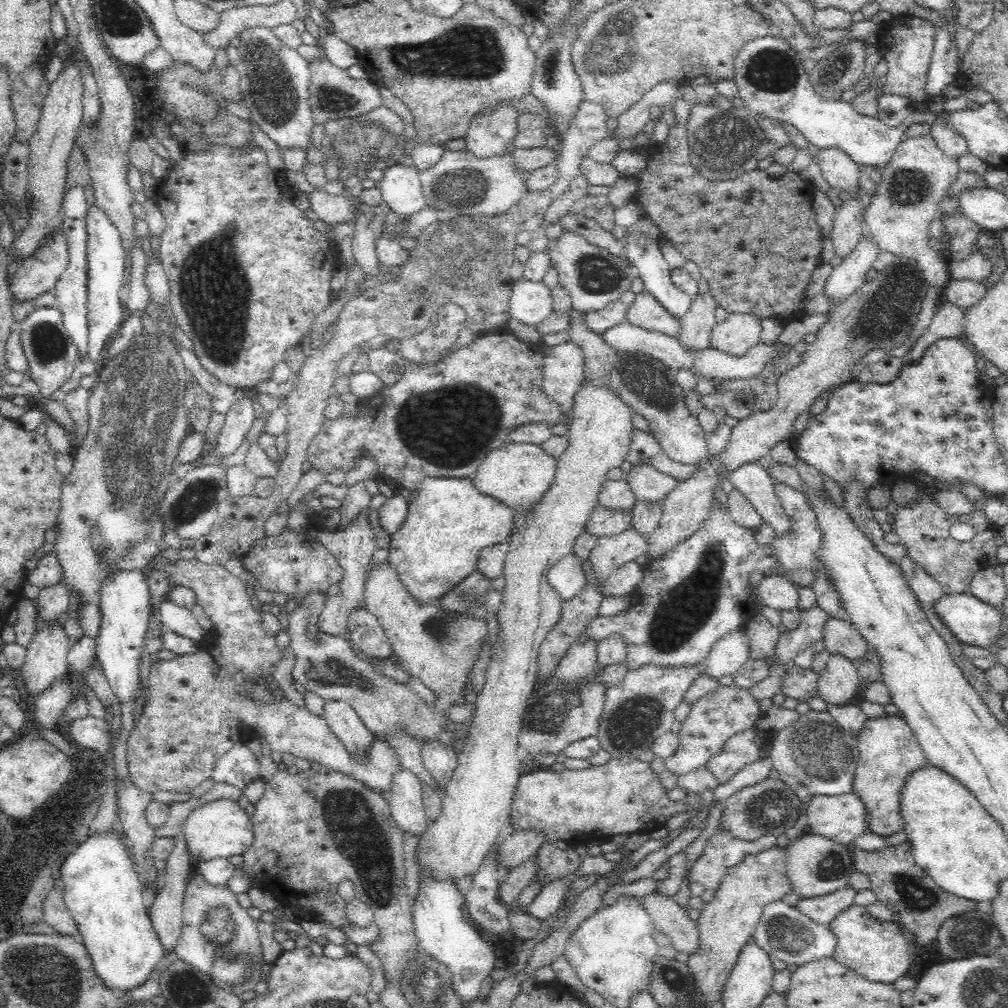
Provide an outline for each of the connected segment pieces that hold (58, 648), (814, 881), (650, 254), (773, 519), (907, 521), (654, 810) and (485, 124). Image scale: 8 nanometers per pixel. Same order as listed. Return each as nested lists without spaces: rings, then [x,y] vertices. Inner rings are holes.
[[[55,621],[39,625],[27,647],[24,664],[17,671],[28,696],[36,698],[57,678],[68,675],[66,658],[70,644],[65,629]]]
[[[806,832],[786,845],[787,849],[787,877],[792,883],[793,890],[800,897],[824,896],[844,888],[850,880],[851,874],[856,872],[852,864],[850,846],[832,841],[822,835]]]
[[[632,233],[624,236],[627,258],[629,263],[636,267],[642,280],[643,289],[648,291],[670,315],[680,320],[689,310],[694,296],[680,290],[671,279],[671,266],[666,262],[659,243],[650,242],[646,236],[640,233]]]
[[[758,462],[739,466],[729,472],[729,481],[734,489],[742,493],[762,517],[762,522],[772,526],[775,536],[781,537],[791,529],[791,516],[784,512],[784,507],[776,494],[775,481]]]
[[[926,495],[919,501],[898,507],[893,531],[899,536],[899,544],[905,548],[906,557],[934,578],[945,595],[968,594],[972,590],[972,580],[976,572],[988,565],[988,558],[983,551],[984,544],[997,535],[998,527],[992,525],[979,508],[969,514],[948,515],[936,505],[932,495]],[[954,523],[966,523],[974,529],[974,536],[968,541],[958,541],[950,536],[950,526]]]
[[[611,758],[606,762],[606,764],[601,764],[598,766],[591,765],[588,768],[580,769],[580,770],[569,770],[564,769],[563,772],[555,772],[551,771],[550,768],[539,768],[537,770],[533,770],[530,773],[520,774],[520,778],[518,778],[518,782],[516,782],[516,790],[514,790],[514,796],[512,796],[512,804],[510,804],[510,825],[514,832],[518,832],[518,830],[538,830],[542,832],[545,837],[546,842],[554,842],[559,843],[564,846],[572,845],[574,847],[579,844],[590,843],[596,840],[603,841],[605,839],[611,839],[615,835],[618,834],[626,834],[626,833],[637,833],[637,834],[650,834],[658,827],[664,826],[668,818],[672,818],[675,814],[681,813],[697,813],[701,811],[701,809],[705,807],[705,804],[702,802],[702,798],[699,793],[691,793],[686,791],[686,798],[684,800],[677,800],[676,802],[670,800],[666,796],[666,789],[662,787],[660,780],[658,779],[656,773],[650,769],[650,765],[647,762],[643,762],[638,759],[615,759]]]
[[[511,102],[500,104],[492,112],[478,114],[472,120],[468,133],[463,137],[466,140],[466,151],[474,154],[477,158],[488,158],[492,156],[504,156],[504,154],[513,154],[514,140],[518,134],[517,128],[517,110],[513,108]]]

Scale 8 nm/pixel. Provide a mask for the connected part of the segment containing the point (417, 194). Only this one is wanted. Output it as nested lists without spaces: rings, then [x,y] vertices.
[[[403,158],[400,163],[391,160],[383,171],[384,176],[380,178],[377,186],[390,211],[400,218],[406,218],[427,208],[419,167],[410,163],[409,158]]]

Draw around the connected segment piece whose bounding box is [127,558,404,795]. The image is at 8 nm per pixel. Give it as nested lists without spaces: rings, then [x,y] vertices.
[[[196,558],[178,560],[169,573],[173,586],[194,591],[197,603],[212,621],[212,628],[198,642],[200,653],[177,655],[170,660],[159,659],[158,663],[154,662],[151,666],[149,687],[145,689],[148,702],[127,742],[127,766],[134,786],[152,794],[160,790],[189,793],[204,782],[209,783],[216,761],[225,752],[240,743],[246,744],[248,740],[260,739],[269,746],[270,754],[278,752],[290,760],[319,762],[322,767],[328,767],[389,795],[392,777],[404,768],[395,748],[384,738],[375,737],[370,750],[366,750],[362,756],[355,756],[346,750],[345,744],[331,731],[322,715],[308,711],[305,705],[292,703],[285,694],[277,700],[274,689],[279,684],[272,673],[283,658],[283,653],[275,637],[264,631],[263,613],[253,608],[244,580],[232,576],[223,565],[205,564]]]

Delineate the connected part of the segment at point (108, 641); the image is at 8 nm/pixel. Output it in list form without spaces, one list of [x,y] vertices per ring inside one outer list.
[[[128,570],[126,572],[118,572],[118,574],[114,574],[114,576],[104,580],[100,596],[96,600],[100,605],[100,611],[102,611],[102,622],[100,622],[100,632],[95,638],[95,655],[103,666],[108,685],[111,692],[114,692],[119,704],[134,701],[137,689],[141,688],[139,666],[150,614],[150,594],[146,585],[146,577],[147,572],[143,571]]]

